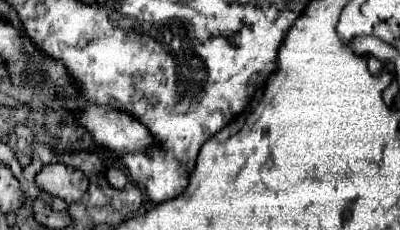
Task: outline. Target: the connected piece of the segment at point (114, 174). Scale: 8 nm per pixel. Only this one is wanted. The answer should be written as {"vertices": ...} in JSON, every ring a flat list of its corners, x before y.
{"vertices":[[108,167,106,179,108,179,108,183,110,183,112,187,116,187,116,189,122,189,122,187,128,183,128,177,126,177,126,173,124,173,120,167]]}

